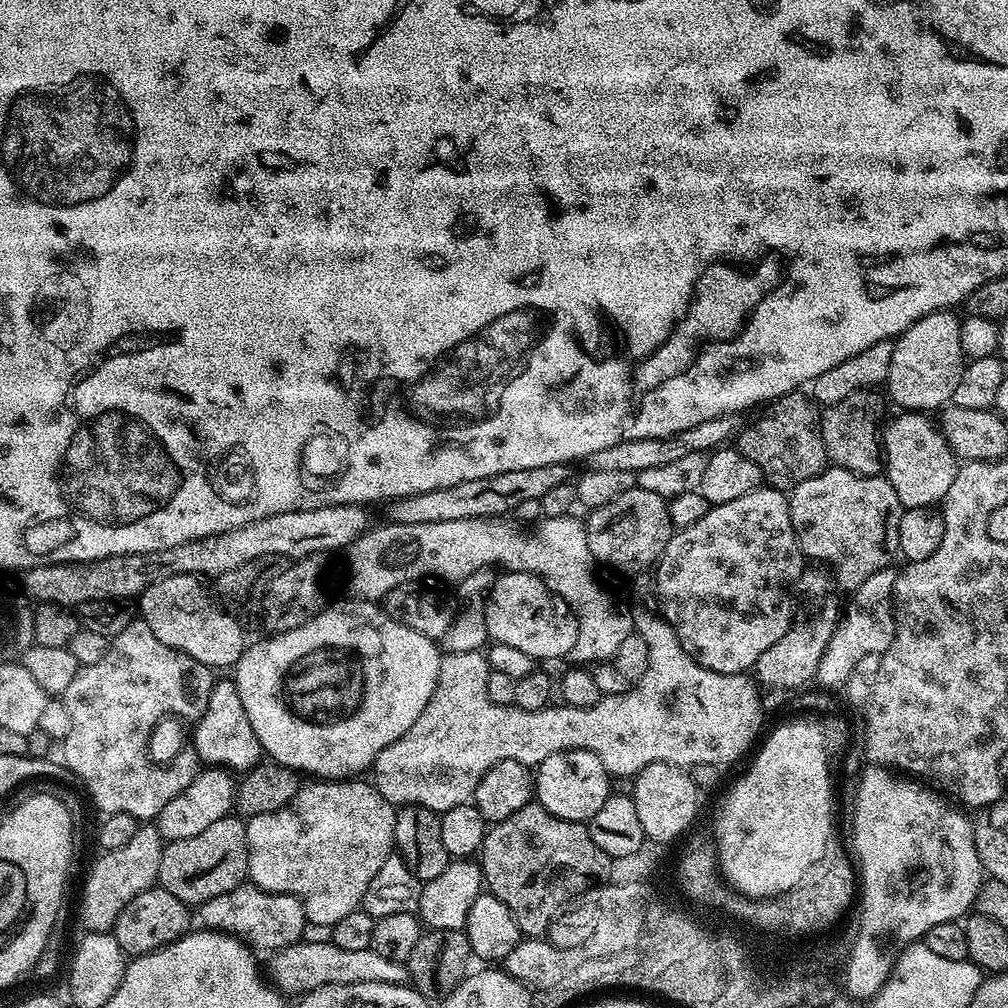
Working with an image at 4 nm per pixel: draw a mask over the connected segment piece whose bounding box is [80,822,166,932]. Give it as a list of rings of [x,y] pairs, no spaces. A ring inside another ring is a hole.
[[[141,823],[139,830],[119,850],[100,854],[84,880],[84,893],[80,896],[80,920],[88,932],[106,932],[115,924],[118,914],[138,894],[153,887],[158,881],[158,862],[166,841],[155,823]]]

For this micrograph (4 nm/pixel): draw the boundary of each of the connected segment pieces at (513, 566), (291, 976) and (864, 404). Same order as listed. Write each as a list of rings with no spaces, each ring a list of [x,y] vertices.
[[[569,514],[553,520],[545,519],[539,525],[540,537],[537,540],[532,536],[523,536],[520,532],[510,533],[508,540],[512,543],[512,557],[509,558],[507,567],[514,572],[535,572],[558,592],[560,590],[561,599],[564,598],[567,607],[571,608],[578,625],[575,655],[578,654],[589,662],[608,662],[615,657],[622,642],[633,635],[632,617],[629,609],[623,608],[612,597],[607,582],[600,577],[601,569],[586,542],[585,521],[575,520],[574,517],[575,515]]]
[[[304,940],[271,953],[272,961],[266,964],[266,972],[271,983],[281,993],[299,998],[327,984],[353,984],[354,982],[386,982],[387,984],[409,983],[407,963],[390,958],[382,958],[375,950],[342,950],[337,944],[310,942]]]
[[[865,390],[842,398],[842,402],[827,405],[820,413],[822,442],[826,446],[829,461],[835,467],[845,468],[859,476],[878,476],[885,471],[884,430],[886,400],[879,391]]]

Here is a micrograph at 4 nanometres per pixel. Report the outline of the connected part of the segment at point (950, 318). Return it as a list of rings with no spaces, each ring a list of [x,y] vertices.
[[[952,310],[931,312],[895,337],[886,396],[891,403],[893,400],[897,404],[897,409],[928,414],[931,408],[940,410],[951,401],[966,365],[960,333],[961,317],[956,314]]]

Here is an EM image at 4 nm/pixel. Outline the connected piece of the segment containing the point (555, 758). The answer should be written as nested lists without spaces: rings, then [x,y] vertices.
[[[571,748],[544,759],[534,772],[534,796],[545,810],[563,820],[587,822],[610,795],[610,774],[593,752]]]

